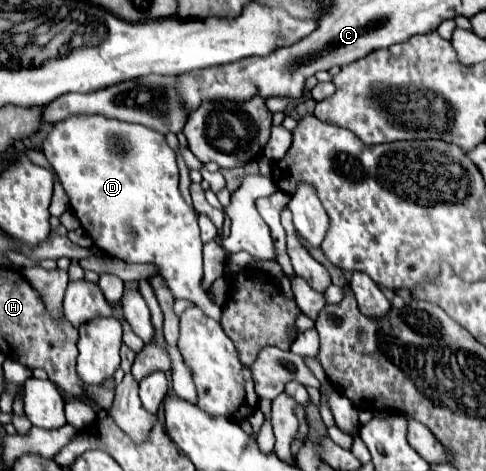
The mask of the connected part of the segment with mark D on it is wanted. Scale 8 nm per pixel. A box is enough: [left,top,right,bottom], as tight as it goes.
[44,116,222,322]

